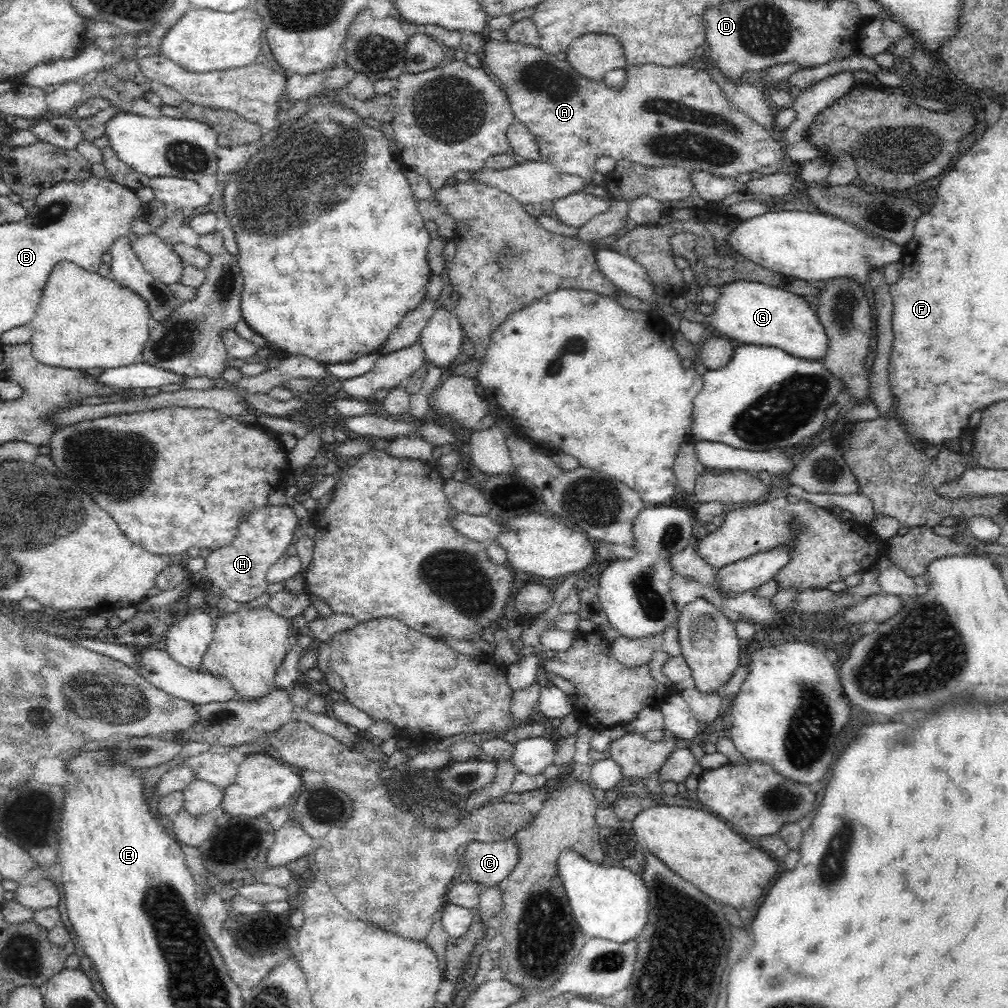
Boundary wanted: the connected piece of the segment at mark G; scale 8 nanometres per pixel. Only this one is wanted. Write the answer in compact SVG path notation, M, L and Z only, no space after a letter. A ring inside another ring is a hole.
M734 280L726 282L719 287L719 295L713 302L713 310L710 314L697 311L686 313L690 321L708 324L721 332L725 338L738 344L760 344L766 347L781 349L797 358L808 360L823 360L828 349L828 337L820 320L816 317L816 311L798 295L780 287L772 287L765 284L748 282L746 280Z

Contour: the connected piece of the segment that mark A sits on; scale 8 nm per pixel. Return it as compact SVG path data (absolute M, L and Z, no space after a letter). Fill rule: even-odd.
M485 38L482 49L479 53L482 60L482 68L487 69L492 79L500 84L504 90L505 96L508 97L511 104L512 113L515 116L515 121L527 126L535 142L539 146L538 152L542 155L542 161L546 161L559 168L562 172L569 175L581 176L584 180L598 178L595 172L595 162L598 157L610 157L616 161L632 161L644 165L644 167L674 167L684 169L687 173L692 171L702 171L712 174L717 177L730 178L736 177L744 172L749 172L753 175L768 175L778 173L782 166L782 156L784 156L785 148L782 143L770 131L766 131L760 124L752 120L747 114L741 113L733 107L724 97L723 90L716 85L705 70L698 68L688 68L688 66L678 64L676 66L661 66L661 65L637 65L634 70L627 67L627 84L620 91L610 89L604 82L592 81L576 73L568 60L558 60L556 53L546 53L540 48L532 46L524 46L517 42L508 40L496 40Z

